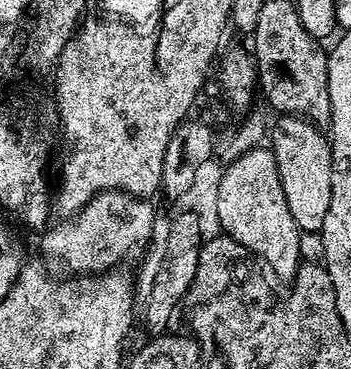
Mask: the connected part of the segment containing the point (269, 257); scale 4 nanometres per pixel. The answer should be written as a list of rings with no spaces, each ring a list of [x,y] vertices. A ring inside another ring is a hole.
[[[252,147],[248,152],[235,157],[230,164],[232,165],[227,165],[223,169],[218,186],[218,218],[221,229],[227,235],[233,236],[239,244],[246,246],[246,250],[252,253],[273,277],[276,275],[278,279],[290,282],[296,277],[296,272],[302,263],[299,254],[301,231],[294,218],[290,218],[290,210],[286,206],[286,194],[282,194],[282,178],[278,176],[278,162],[271,147]]]

